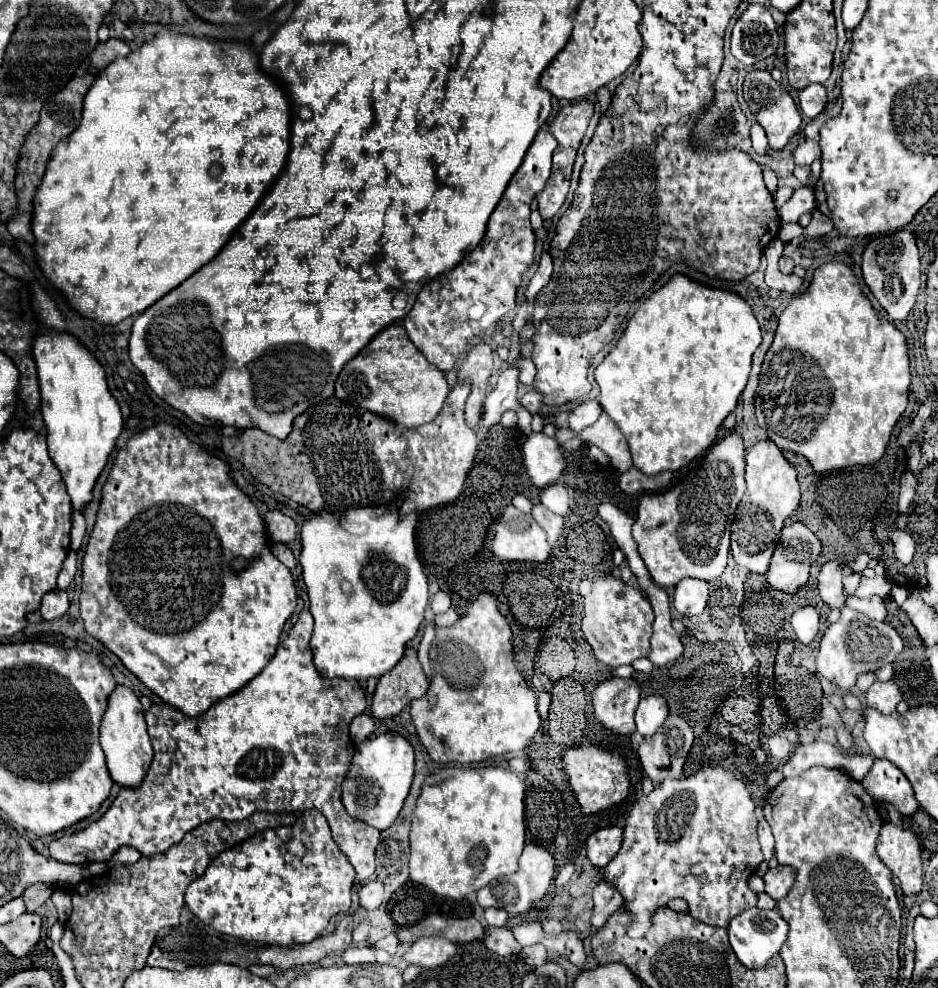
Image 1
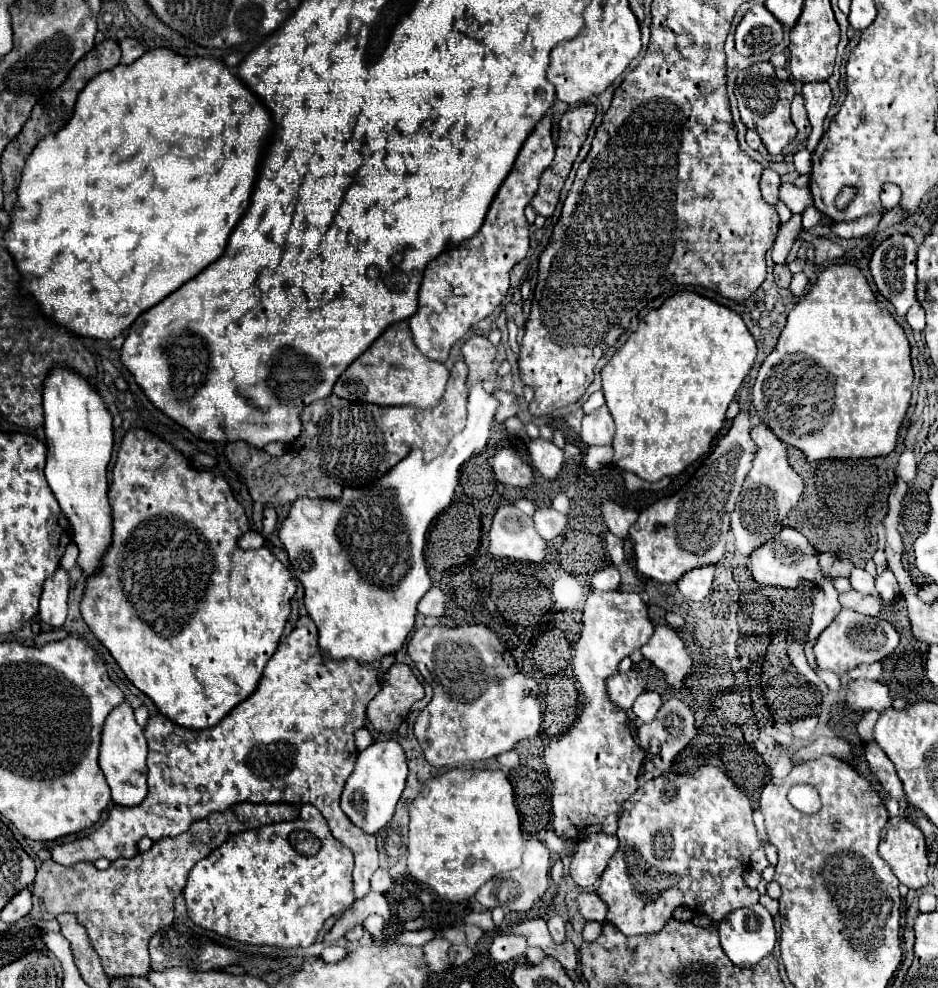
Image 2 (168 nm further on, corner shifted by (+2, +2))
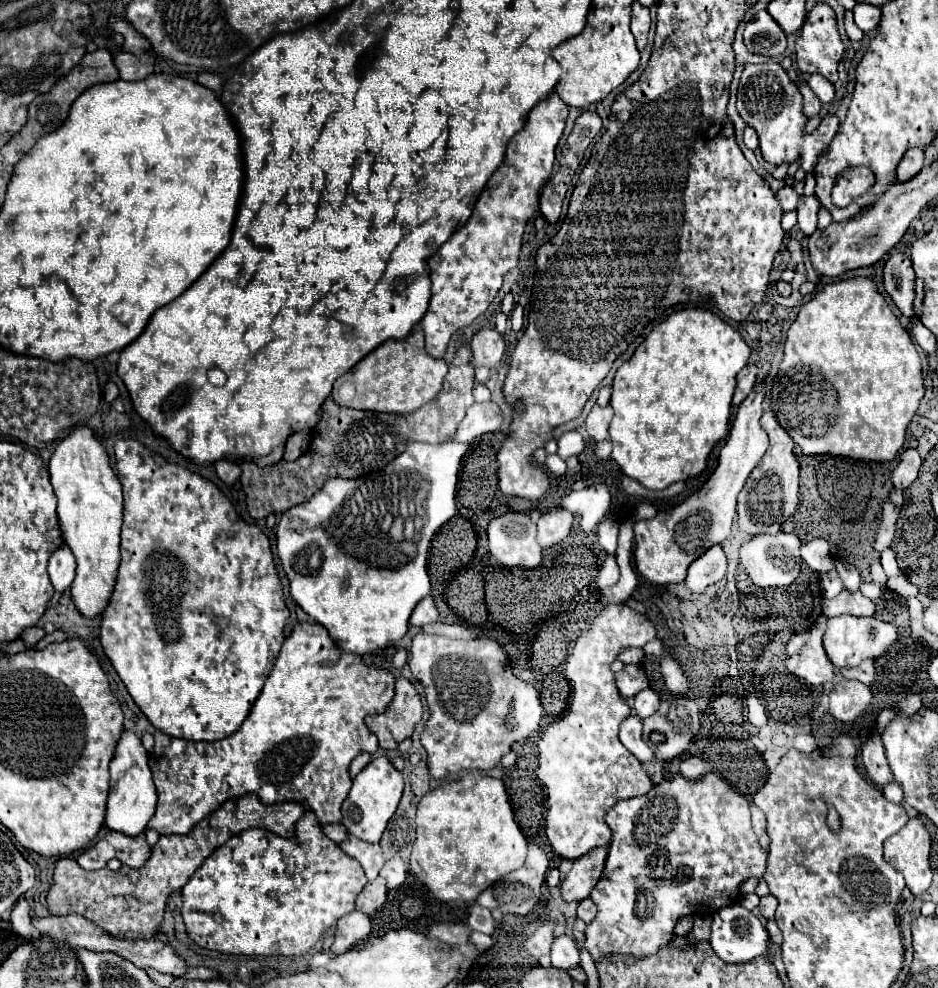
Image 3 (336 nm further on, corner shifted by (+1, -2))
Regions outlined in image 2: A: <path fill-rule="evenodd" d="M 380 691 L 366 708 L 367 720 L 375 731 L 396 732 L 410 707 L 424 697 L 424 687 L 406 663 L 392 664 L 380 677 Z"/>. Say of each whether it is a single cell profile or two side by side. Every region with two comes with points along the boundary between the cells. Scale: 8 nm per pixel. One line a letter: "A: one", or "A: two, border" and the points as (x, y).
A: one

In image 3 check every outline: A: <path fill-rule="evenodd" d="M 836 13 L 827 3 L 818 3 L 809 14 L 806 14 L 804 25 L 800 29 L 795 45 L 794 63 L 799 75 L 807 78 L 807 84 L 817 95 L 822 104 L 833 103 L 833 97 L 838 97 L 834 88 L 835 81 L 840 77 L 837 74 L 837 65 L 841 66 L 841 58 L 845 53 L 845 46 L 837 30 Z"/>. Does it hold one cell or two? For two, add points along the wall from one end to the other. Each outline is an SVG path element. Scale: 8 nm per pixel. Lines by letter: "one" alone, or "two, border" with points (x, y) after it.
A: two, border (806, 77), (817, 73), (825, 76), (833, 83)

